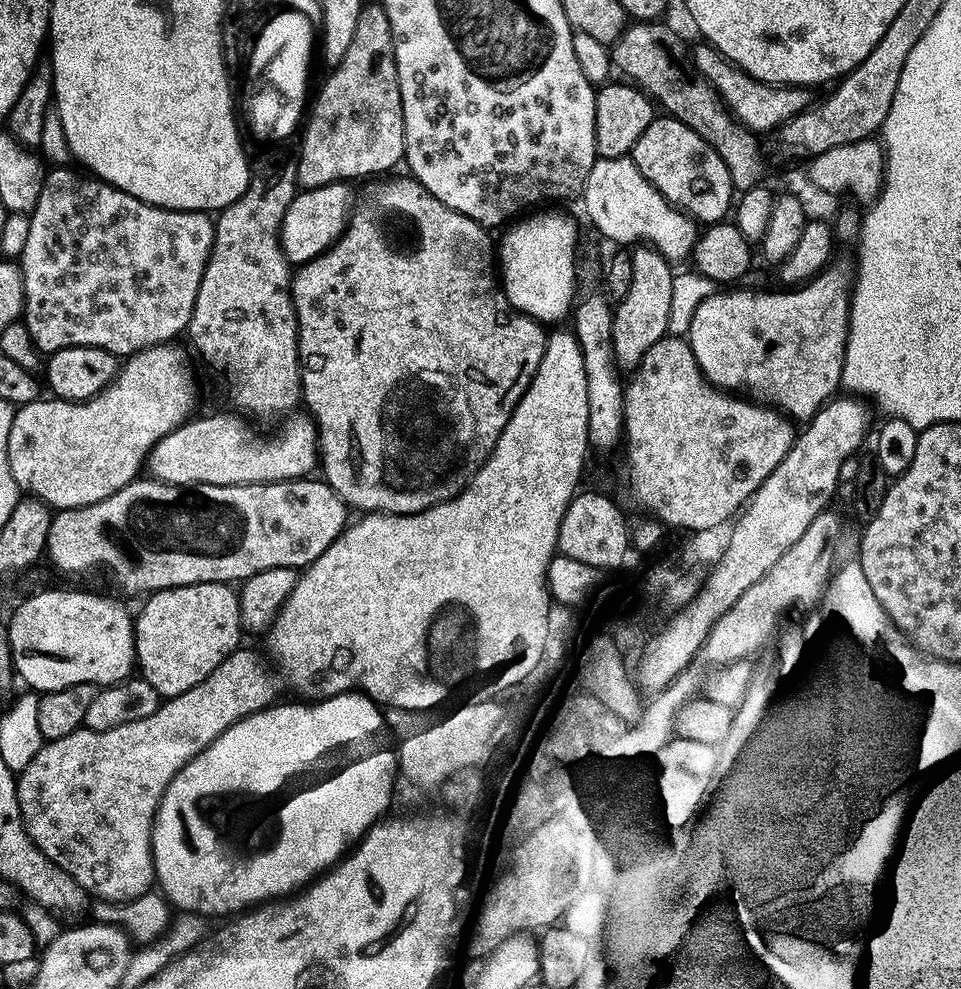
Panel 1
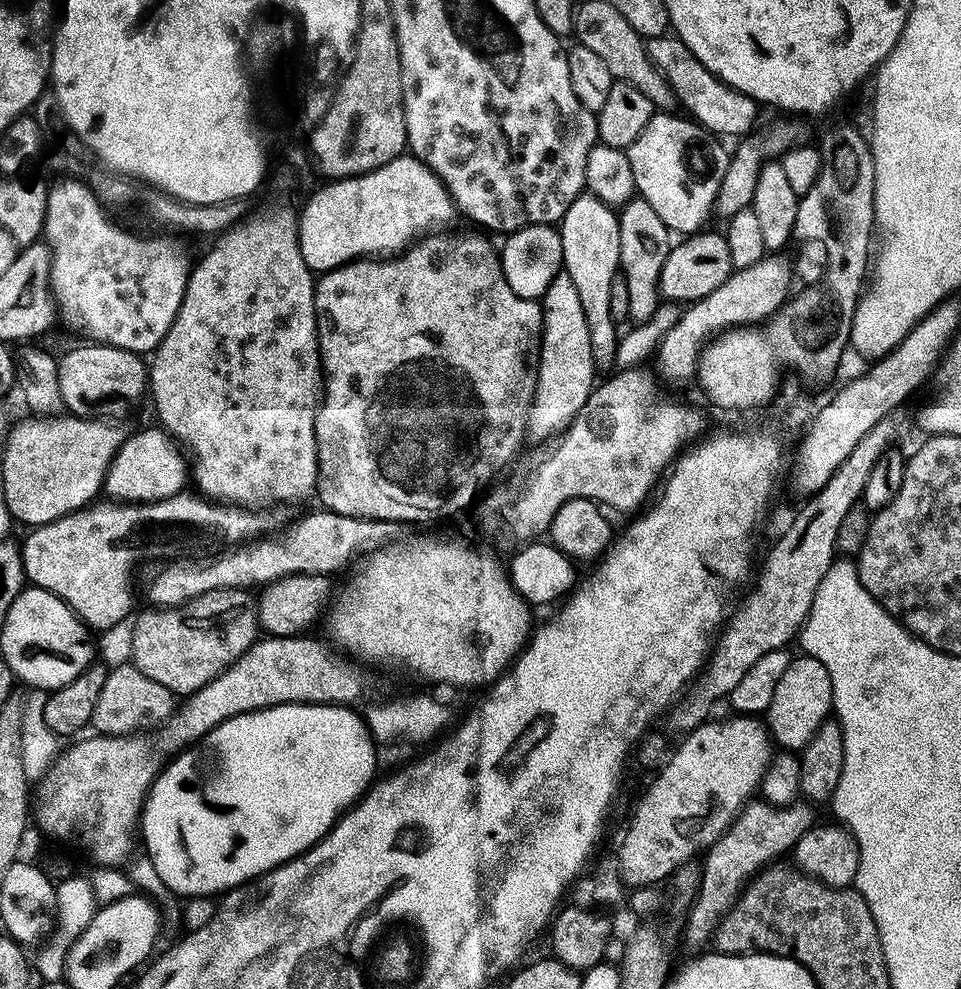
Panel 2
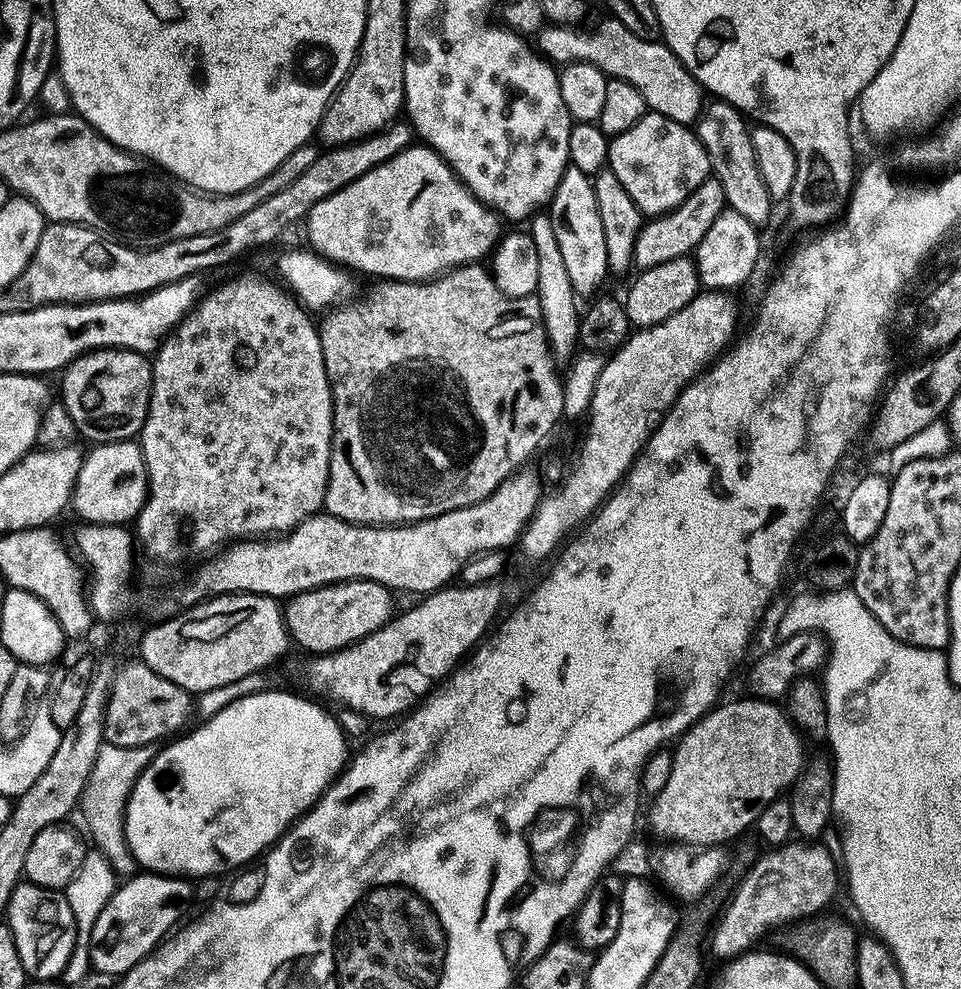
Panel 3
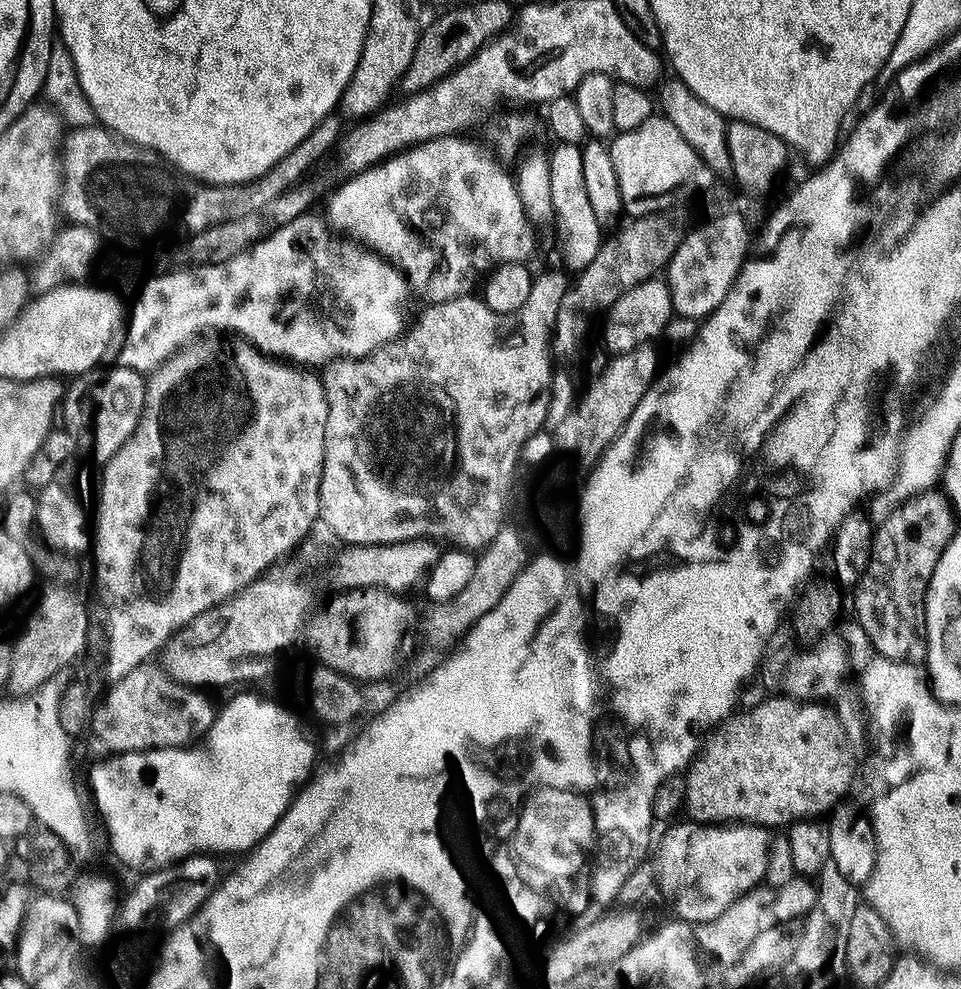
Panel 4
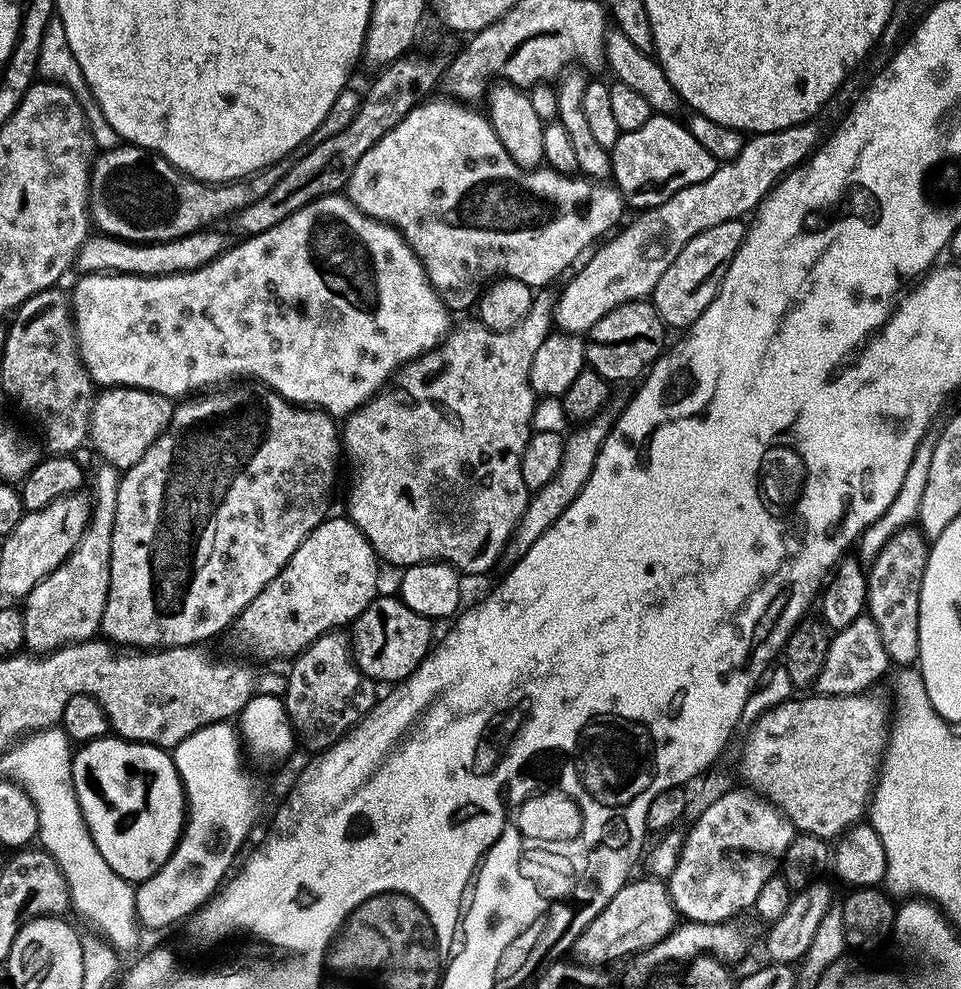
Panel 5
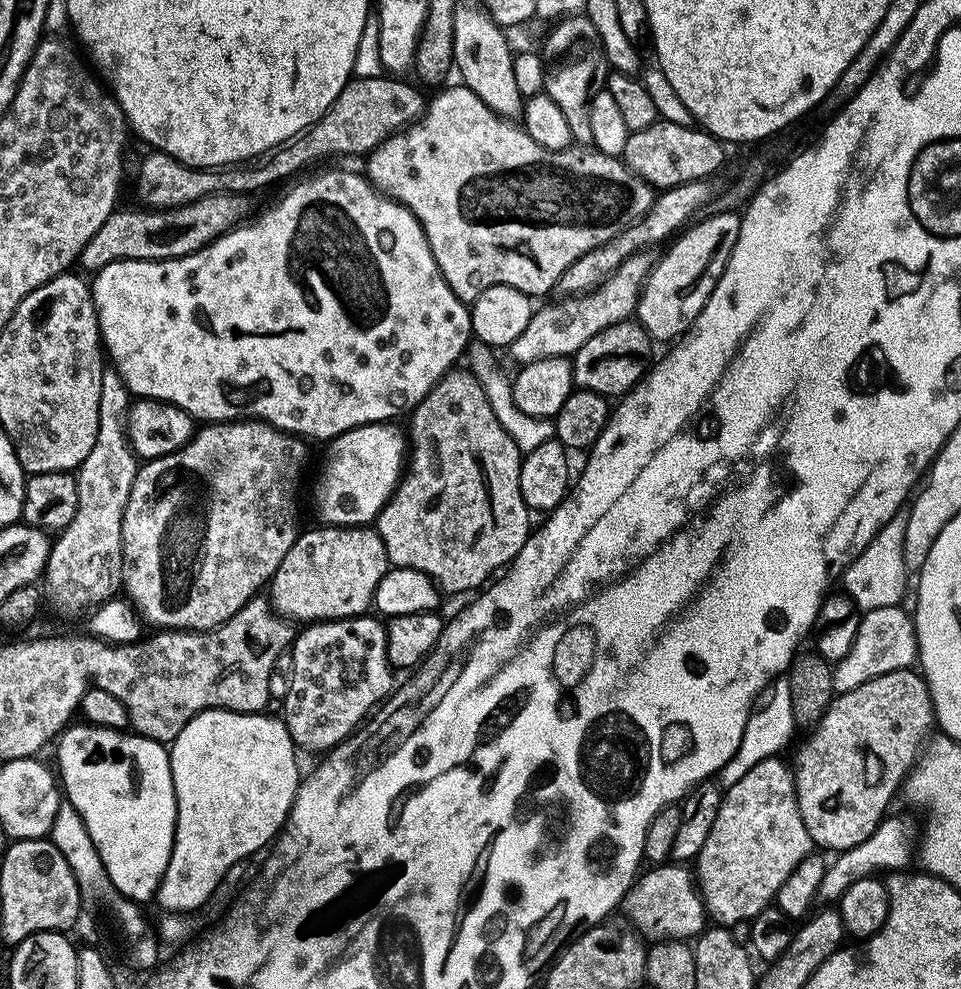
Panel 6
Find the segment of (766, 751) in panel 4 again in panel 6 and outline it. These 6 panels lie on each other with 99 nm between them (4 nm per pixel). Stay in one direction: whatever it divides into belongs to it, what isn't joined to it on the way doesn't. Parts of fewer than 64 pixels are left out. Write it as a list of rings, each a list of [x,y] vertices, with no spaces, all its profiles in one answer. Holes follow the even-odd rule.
[[[903,668],[902,670],[890,670],[878,678],[870,678],[870,682],[862,682],[862,686],[854,686],[854,690],[841,692],[833,699],[832,705],[822,714],[820,721],[816,723],[815,728],[807,733],[808,736],[800,744],[800,749],[796,752],[796,764],[794,763],[794,775],[796,777],[796,801],[798,810],[802,814],[802,822],[806,822],[806,834],[810,834],[813,845],[817,849],[829,848],[832,854],[839,854],[866,842],[870,834],[880,825],[880,821],[889,815],[892,799],[898,796],[902,785],[908,778],[909,772],[920,759],[922,749],[929,739],[930,733],[934,728],[934,713],[932,711],[932,695],[928,689],[928,683],[919,671],[912,668]]]

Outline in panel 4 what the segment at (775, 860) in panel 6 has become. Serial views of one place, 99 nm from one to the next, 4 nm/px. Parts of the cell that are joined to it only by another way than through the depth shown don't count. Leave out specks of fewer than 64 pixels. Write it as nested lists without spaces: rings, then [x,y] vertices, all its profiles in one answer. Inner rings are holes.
[[[687,822],[687,823],[688,824],[673,823],[671,826],[668,826],[668,827],[673,826],[673,828],[666,829],[664,832],[664,837],[662,837],[660,840],[660,845],[658,845],[659,840],[658,840],[658,843],[655,845],[655,848],[654,848],[654,863],[655,863],[655,867],[656,867],[656,885],[655,885],[655,887],[658,889],[659,894],[661,892],[661,894],[664,895],[666,899],[668,899],[669,906],[672,907],[674,911],[676,911],[673,913],[675,913],[675,915],[677,917],[679,917],[679,919],[689,920],[690,923],[692,923],[692,924],[705,924],[706,922],[710,922],[714,918],[718,918],[718,914],[722,914],[722,910],[726,910],[726,906],[730,906],[734,902],[738,902],[738,898],[742,898],[742,894],[746,894],[750,889],[757,887],[757,885],[759,885],[761,883],[761,881],[763,881],[764,875],[766,874],[767,848],[768,848],[769,839],[770,839],[770,832],[769,832],[769,829],[762,828],[758,824],[742,824],[739,822],[733,822],[731,824],[698,824],[695,822]]]

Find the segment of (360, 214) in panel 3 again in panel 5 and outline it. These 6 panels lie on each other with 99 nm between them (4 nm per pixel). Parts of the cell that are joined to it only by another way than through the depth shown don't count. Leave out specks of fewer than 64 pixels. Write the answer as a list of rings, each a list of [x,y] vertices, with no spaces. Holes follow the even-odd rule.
[[[428,98],[417,104],[410,110],[410,114],[406,114],[406,118],[402,118],[402,122],[398,122],[398,126],[394,126],[394,130],[390,130],[379,142],[370,146],[366,154],[362,154],[358,166],[354,166],[354,174],[350,174],[348,179],[346,195],[354,206],[358,206],[358,210],[364,212],[365,216],[380,220],[383,224],[390,224],[403,234],[404,241],[416,251],[416,257],[422,262],[428,281],[436,287],[437,294],[449,309],[468,308],[471,304],[473,307],[479,301],[485,285],[497,278],[517,280],[533,290],[547,289],[551,280],[558,279],[572,263],[575,265],[597,241],[607,237],[625,219],[623,218],[624,212],[626,213],[624,197],[611,183],[589,180],[580,174],[556,172],[555,169],[547,166],[523,168],[518,162],[514,162],[514,158],[510,158],[510,154],[506,154],[506,146],[502,146],[498,134],[494,134],[492,124],[483,111],[475,112],[472,109],[475,107],[455,98],[436,99]]]

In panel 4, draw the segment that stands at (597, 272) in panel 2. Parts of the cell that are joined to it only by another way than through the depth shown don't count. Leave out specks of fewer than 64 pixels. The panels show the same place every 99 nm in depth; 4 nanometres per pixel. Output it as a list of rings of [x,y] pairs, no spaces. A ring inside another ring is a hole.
[[[557,143],[553,152],[547,153],[550,170],[550,198],[554,206],[554,225],[556,236],[560,239],[560,252],[564,255],[563,267],[569,273],[579,274],[593,262],[602,243],[602,226],[594,218],[594,209],[590,206],[586,185],[582,175],[582,156],[575,144]]]

